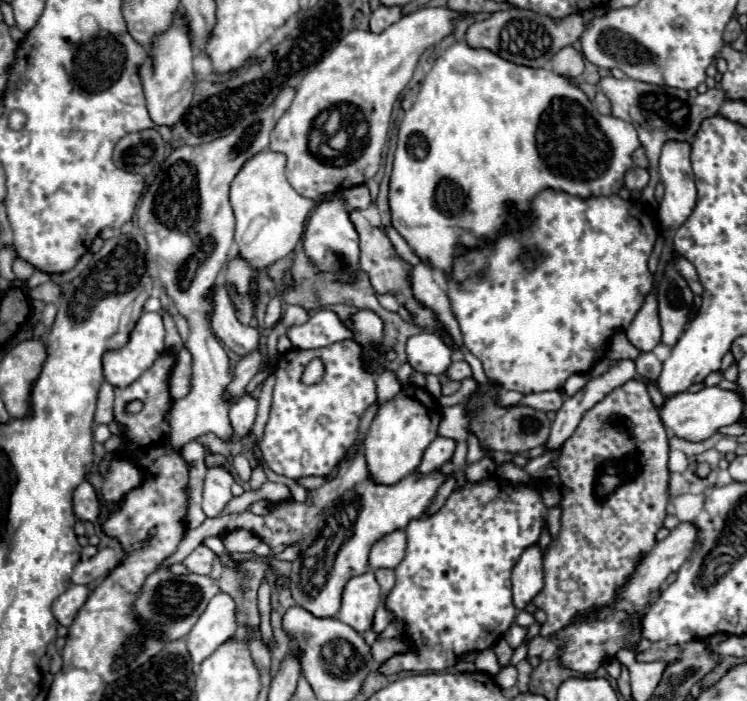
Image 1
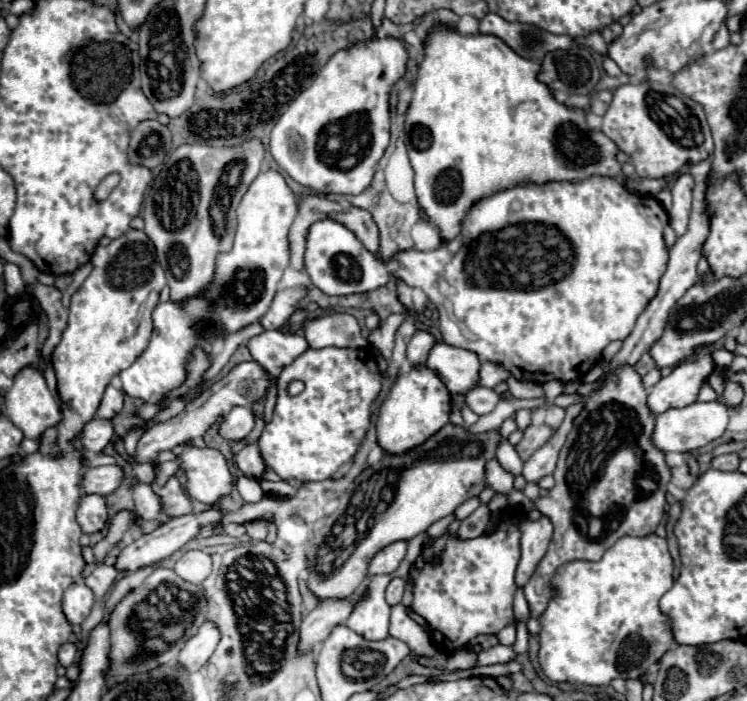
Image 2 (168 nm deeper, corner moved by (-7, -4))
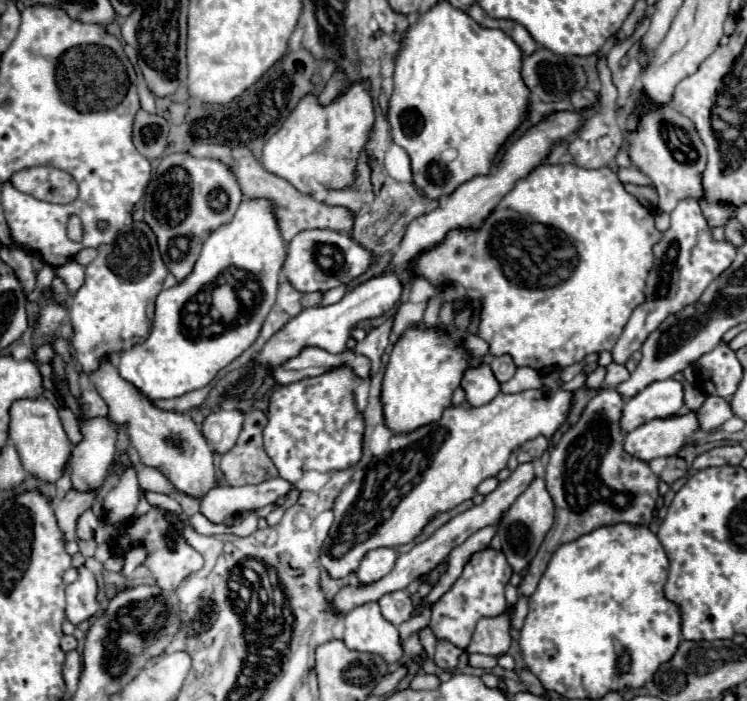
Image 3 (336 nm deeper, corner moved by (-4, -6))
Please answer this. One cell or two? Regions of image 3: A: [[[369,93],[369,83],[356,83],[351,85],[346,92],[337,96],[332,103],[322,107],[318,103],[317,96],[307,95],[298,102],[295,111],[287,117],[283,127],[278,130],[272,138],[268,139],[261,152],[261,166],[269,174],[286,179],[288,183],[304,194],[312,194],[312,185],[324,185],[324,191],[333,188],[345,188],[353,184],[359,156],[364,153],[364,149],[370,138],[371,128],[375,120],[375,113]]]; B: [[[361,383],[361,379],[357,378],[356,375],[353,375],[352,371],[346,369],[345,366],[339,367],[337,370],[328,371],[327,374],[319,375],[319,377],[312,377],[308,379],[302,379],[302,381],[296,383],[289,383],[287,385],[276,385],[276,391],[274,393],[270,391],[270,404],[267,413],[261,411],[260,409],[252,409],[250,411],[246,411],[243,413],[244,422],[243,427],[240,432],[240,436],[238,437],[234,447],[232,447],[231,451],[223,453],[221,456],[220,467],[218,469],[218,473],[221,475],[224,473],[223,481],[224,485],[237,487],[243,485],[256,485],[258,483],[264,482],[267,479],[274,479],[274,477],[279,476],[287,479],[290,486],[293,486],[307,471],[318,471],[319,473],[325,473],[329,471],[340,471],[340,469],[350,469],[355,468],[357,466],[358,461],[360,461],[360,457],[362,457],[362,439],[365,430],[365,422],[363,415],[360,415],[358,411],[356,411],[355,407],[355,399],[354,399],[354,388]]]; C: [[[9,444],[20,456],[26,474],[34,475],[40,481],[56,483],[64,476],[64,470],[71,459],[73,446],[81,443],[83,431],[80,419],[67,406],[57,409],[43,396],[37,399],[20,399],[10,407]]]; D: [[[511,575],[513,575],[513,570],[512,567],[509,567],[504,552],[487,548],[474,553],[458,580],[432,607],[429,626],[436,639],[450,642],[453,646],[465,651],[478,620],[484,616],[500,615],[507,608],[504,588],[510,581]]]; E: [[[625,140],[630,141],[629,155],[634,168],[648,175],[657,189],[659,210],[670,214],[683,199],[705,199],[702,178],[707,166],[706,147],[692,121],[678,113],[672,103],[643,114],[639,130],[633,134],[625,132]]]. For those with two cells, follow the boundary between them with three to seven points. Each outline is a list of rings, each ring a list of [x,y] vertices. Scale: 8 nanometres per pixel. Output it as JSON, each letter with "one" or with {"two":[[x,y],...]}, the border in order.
{"A":"one","B":{"two":[[267,413],[267,423],[262,431],[262,445],[279,475]]},"C":{"two":[[58,409],[58,416],[63,431],[73,445]]},"D":"one","E":"one"}

